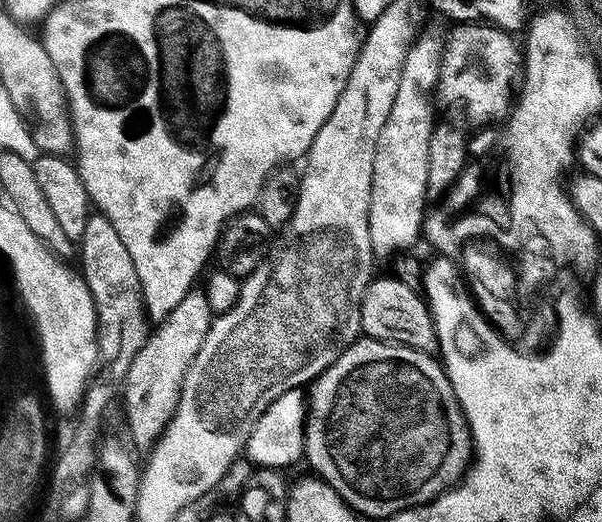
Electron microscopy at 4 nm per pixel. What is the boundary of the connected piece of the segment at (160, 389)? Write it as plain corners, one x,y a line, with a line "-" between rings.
190,291
171,311
171,315
164,318
158,327
150,334
139,354
131,363
131,370
125,376
125,383
122,386
121,399
125,401
126,428
134,434
134,441
139,449
152,448
154,442
161,437
167,423
172,419
178,407
179,395
183,379
186,377
187,369
194,361
195,355
202,346
203,339
212,325
213,312
204,292

